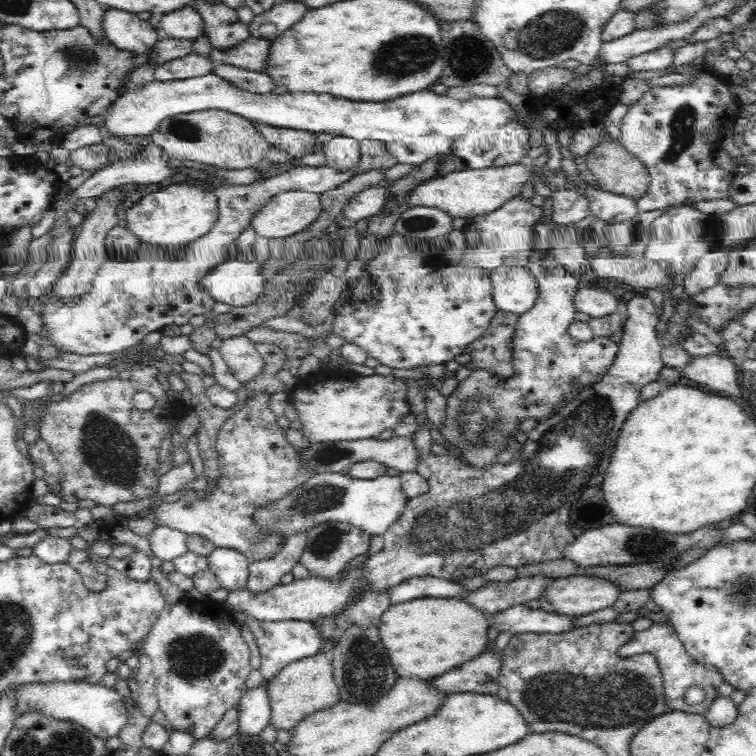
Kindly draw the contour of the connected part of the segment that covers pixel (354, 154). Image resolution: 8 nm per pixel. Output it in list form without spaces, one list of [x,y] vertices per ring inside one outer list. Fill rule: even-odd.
[[[345,136],[332,137],[321,146],[328,166],[347,171],[355,169],[360,160],[359,141]]]

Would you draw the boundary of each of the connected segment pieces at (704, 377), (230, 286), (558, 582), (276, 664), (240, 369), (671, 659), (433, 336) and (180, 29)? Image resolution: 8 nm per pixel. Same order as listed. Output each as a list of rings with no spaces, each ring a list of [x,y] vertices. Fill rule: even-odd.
[[[724,354],[691,357],[682,369],[688,380],[708,386],[720,396],[742,398],[739,373],[732,358]]]
[[[228,258],[202,276],[200,287],[216,303],[223,302],[232,307],[248,306],[262,296],[265,279],[257,261]]]
[[[572,575],[554,579],[540,598],[551,602],[562,615],[578,617],[612,606],[620,593],[620,587],[610,579]]]
[[[238,609],[230,610],[234,618],[240,622],[245,622],[254,634],[254,640],[257,644],[261,656],[261,666],[259,671],[264,679],[274,678],[277,672],[288,666],[291,662],[320,653],[320,648],[325,646],[324,639],[320,632],[312,625],[310,621],[287,620],[278,622],[266,622],[248,617],[246,613]]]
[[[245,334],[224,339],[219,352],[231,373],[241,384],[254,380],[264,368],[262,355]]]
[[[671,622],[667,623],[653,623],[648,630],[637,632],[626,642],[618,648],[618,656],[634,656],[642,653],[650,653],[656,657],[658,668],[661,669],[663,680],[664,693],[666,694],[665,705],[669,711],[682,711],[692,714],[704,714],[710,704],[721,696],[720,686],[724,684],[721,672],[718,672],[711,665],[705,665],[701,662],[694,660],[684,648],[682,641],[676,634]],[[690,686],[699,686],[704,689],[706,698],[699,704],[688,704],[685,700],[685,692]]]
[[[394,232],[389,237],[378,238],[378,254],[361,264],[361,270],[356,279],[352,281],[351,294],[345,308],[338,308],[334,314],[332,333],[334,336],[342,337],[348,343],[356,343],[358,347],[366,351],[368,357],[376,358],[380,364],[390,368],[416,368],[428,364],[446,364],[454,360],[455,356],[466,353],[466,347],[480,338],[486,328],[489,327],[493,316],[497,313],[496,305],[492,300],[490,286],[490,271],[478,267],[462,267],[460,264],[441,268],[432,268],[428,265],[428,256],[425,251],[415,247],[416,243],[408,236]]]
[[[190,6],[162,16],[159,22],[162,36],[178,40],[196,40],[204,32],[200,12]]]

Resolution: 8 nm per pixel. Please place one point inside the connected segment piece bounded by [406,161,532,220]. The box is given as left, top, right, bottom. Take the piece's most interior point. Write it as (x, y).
(468, 193)

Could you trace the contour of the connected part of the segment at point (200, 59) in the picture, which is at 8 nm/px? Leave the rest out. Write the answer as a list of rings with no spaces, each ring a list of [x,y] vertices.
[[[196,53],[174,58],[154,70],[154,80],[170,82],[172,80],[185,80],[191,77],[204,76],[211,72],[213,63],[208,58]]]

